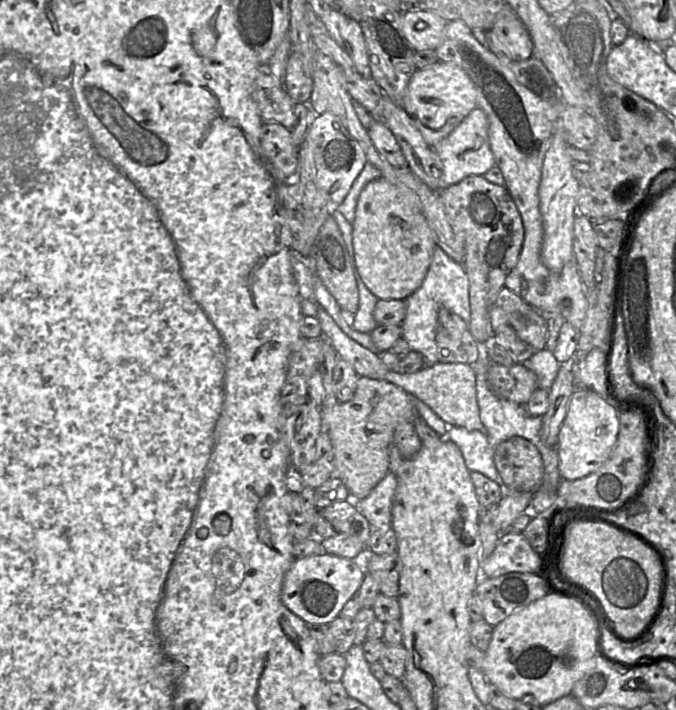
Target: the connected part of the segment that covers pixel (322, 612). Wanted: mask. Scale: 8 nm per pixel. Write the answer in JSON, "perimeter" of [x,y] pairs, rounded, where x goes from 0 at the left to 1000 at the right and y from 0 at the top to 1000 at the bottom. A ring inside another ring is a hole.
{"perimeter":[[[482,777],[441,786],[422,810],[416,845],[453,879],[487,880],[503,866],[510,851],[528,837],[540,808],[534,789],[518,789]]]}

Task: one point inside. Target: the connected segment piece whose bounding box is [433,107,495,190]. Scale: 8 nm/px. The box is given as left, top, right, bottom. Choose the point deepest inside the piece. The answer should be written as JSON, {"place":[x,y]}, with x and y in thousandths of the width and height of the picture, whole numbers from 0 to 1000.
{"place":[689,213]}

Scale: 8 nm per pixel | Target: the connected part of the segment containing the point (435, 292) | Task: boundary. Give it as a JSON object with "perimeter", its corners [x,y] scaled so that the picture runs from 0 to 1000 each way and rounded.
{"perimeter":[[[645,346],[623,403],[601,420],[599,425],[601,444],[593,455],[595,476],[605,485],[607,494],[615,494],[624,500],[629,515],[639,515],[648,510],[645,468],[649,437],[660,434],[682,446],[691,458],[695,454],[694,394],[685,373],[675,370]]]}

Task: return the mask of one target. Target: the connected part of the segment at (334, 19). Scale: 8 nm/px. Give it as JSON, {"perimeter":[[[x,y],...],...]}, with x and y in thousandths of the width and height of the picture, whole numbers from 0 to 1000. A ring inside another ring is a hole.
{"perimeter":[[[491,11],[472,25],[496,59],[518,79],[524,97],[537,108],[549,108],[544,72],[531,31]]]}

